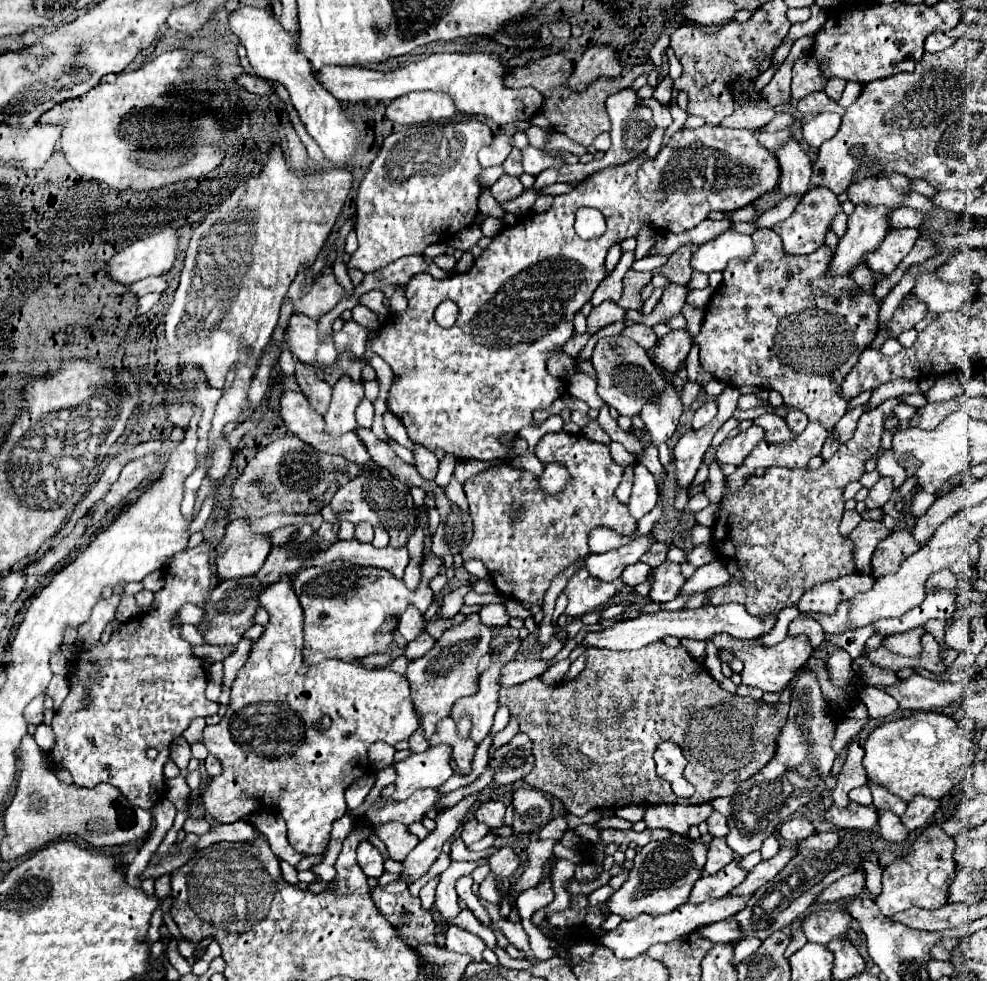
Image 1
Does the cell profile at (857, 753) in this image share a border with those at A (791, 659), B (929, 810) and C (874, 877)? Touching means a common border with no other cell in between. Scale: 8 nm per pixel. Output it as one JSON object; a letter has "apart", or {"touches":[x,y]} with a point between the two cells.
{"A":"apart","B":"apart","C":"apart"}

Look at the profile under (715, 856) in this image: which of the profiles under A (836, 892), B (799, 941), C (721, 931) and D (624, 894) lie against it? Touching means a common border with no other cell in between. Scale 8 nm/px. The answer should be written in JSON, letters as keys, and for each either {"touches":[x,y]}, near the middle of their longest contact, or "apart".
{"A":"apart","B":"apart","C":"apart","D":{"touches":[706,859]}}

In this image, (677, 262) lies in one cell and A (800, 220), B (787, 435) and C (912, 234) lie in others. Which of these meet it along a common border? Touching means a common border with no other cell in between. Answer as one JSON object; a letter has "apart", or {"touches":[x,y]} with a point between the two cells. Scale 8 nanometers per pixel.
{"A":"apart","B":"apart","C":"apart"}

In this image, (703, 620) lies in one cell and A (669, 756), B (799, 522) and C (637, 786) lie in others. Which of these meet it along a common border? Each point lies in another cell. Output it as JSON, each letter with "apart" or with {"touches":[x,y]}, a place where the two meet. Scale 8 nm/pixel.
{"A":"apart","B":{"touches":[746,608]},"C":{"touches":[622,650]}}

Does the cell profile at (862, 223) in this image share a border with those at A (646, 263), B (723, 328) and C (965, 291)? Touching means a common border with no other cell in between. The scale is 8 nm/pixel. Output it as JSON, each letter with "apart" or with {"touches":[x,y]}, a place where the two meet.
{"A":"apart","B":{"touches":[828,267]},"C":"apart"}

